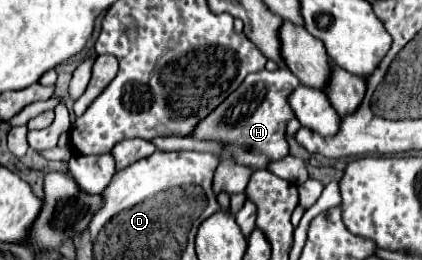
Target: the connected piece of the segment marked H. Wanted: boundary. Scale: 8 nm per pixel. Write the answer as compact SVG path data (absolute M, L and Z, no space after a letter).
M263 69L251 73L217 109L205 117L205 121L195 125L195 133L189 133L189 137L223 143L225 149L219 155L219 161L231 159L251 169L267 169L269 163L289 155L285 129L289 119L295 119L295 113L289 105L289 95L293 89L297 89L297 85L299 79L289 69Z

